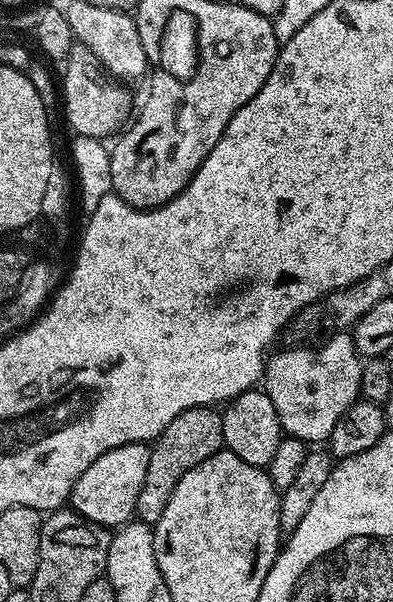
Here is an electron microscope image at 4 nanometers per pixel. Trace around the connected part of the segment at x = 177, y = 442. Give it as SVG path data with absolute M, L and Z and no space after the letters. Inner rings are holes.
M204 405L191 407L191 411L183 411L183 415L175 415L171 423L152 442L149 454L151 463L147 463L147 475L143 478L143 488L137 500L136 520L154 526L167 507L167 499L171 499L171 491L179 487L179 479L191 471L203 459L211 459L211 455L225 449L223 439L223 419L216 408Z

